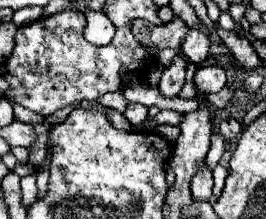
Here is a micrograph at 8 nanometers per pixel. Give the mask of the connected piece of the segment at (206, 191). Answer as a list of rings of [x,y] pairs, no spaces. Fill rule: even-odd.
[[[204,166],[192,178],[192,196],[198,202],[208,200],[212,196],[212,172],[208,172],[208,168],[204,168]]]

